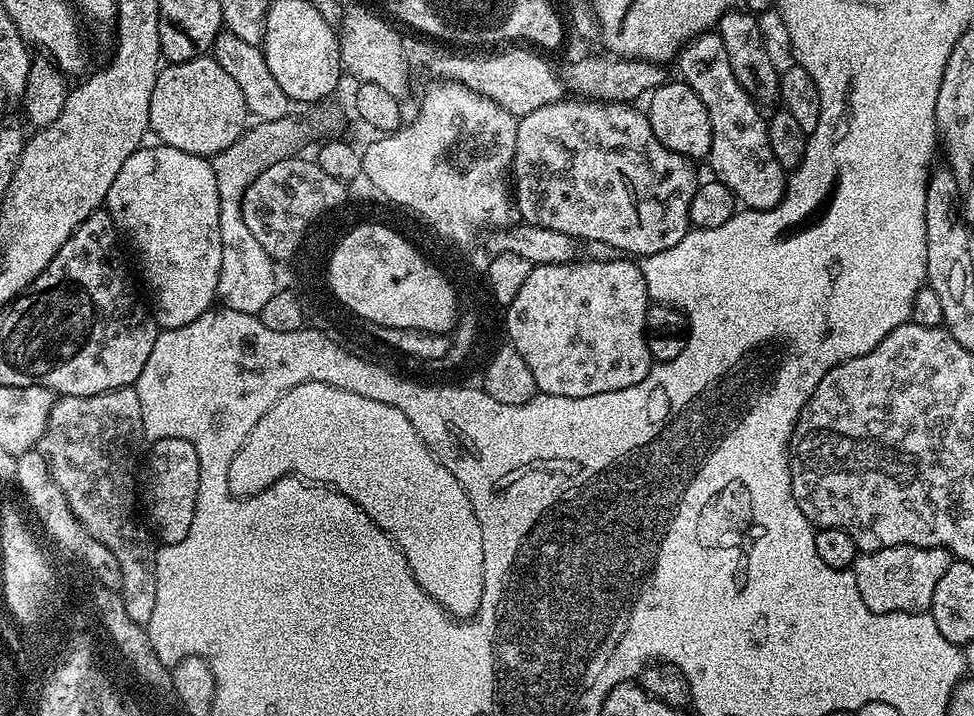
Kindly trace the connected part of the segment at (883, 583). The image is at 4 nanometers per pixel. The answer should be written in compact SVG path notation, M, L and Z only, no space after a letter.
M913 544L890 546L873 552L860 552L850 571L856 577L858 594L871 612L910 612L924 614L931 609L934 586L946 574L950 554L944 548L919 548Z

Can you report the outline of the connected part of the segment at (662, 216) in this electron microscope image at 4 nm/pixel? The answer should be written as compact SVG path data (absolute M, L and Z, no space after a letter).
M565 98L557 104L547 104L530 114L519 117L516 126L516 156L512 160L511 175L516 176L516 188L514 184L514 208L520 211L519 219L525 224L535 224L537 228L549 228L558 230L562 234L577 238L582 242L599 240L607 245L616 246L623 254L631 254L636 258L647 258L658 254L662 250L670 250L670 246L678 246L682 238L690 231L690 202L696 196L698 180L696 172L687 156L674 154L654 134L647 115L640 112L636 106L627 103L597 103L588 98Z

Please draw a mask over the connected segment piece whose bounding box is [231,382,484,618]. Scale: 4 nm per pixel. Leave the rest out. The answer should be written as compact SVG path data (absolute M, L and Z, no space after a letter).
M299 384L296 388L290 389L281 395L280 400L274 405L261 420L250 430L250 434L244 442L245 450L237 456L236 463L232 466L232 488L262 488L268 484L268 480L275 479L276 476L289 469L297 469L298 474L305 481L315 482L320 486L331 486L336 491L350 498L356 503L357 509L363 515L372 517L373 522L392 537L397 548L404 553L406 562L412 571L412 578L420 583L422 590L430 594L444 607L444 611L453 618L471 618L475 616L482 602L482 590L484 589L484 551L482 550L482 526L480 517L474 514L472 509L472 499L468 497L464 487L456 480L454 474L445 468L439 460L433 456L422 442L422 438L410 426L406 414L402 414L394 406L374 402L374 398L362 398L362 394L357 392L347 392L341 388L335 388L329 384Z

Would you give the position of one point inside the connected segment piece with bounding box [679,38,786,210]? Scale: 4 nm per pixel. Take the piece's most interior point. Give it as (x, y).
(741, 158)

